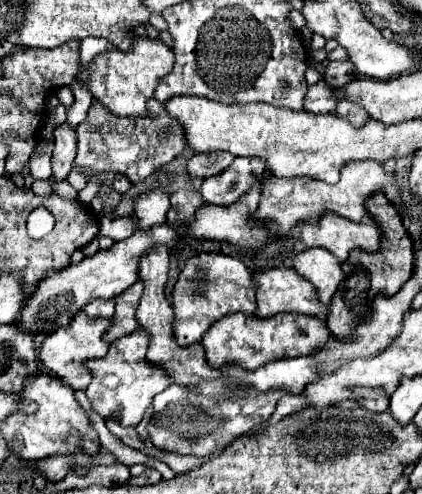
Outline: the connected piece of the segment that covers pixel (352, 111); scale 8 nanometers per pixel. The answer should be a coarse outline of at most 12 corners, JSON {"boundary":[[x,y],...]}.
{"boundary":[[342,98],[336,110],[344,112],[354,126],[370,118],[362,106]]}

